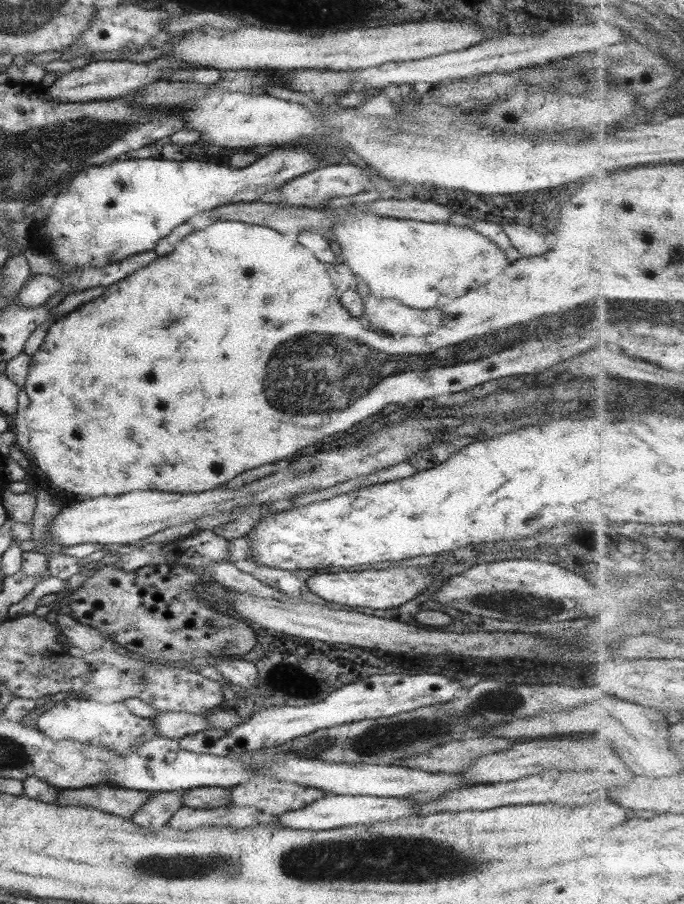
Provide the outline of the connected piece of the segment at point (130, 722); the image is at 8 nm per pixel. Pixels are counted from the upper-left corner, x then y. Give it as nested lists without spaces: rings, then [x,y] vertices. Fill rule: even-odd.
[[[67,699],[57,701],[49,710],[45,710],[35,720],[34,727],[49,740],[70,738],[79,744],[88,744],[97,748],[106,748],[113,754],[124,756],[138,750],[142,742],[158,735],[151,719],[132,714],[123,701],[100,703],[89,699]]]

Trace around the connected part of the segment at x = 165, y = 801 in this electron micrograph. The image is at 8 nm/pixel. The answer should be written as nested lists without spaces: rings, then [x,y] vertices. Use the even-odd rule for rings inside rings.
[[[180,791],[150,793],[148,801],[133,813],[130,821],[139,828],[159,830],[182,805]]]

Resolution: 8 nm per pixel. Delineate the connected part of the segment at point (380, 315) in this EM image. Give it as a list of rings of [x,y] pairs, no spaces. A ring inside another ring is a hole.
[[[370,293],[363,302],[371,327],[383,334],[426,337],[436,332],[443,321],[440,309],[415,310],[390,298],[375,298]]]

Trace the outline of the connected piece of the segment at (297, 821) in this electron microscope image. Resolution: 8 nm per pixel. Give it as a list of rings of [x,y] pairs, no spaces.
[[[329,793],[315,799],[309,806],[300,807],[299,810],[288,810],[279,816],[278,824],[281,827],[293,830],[331,830],[344,826],[359,824],[375,824],[388,820],[399,820],[416,814],[415,801],[402,798],[379,798],[375,796],[349,796],[331,795]]]

